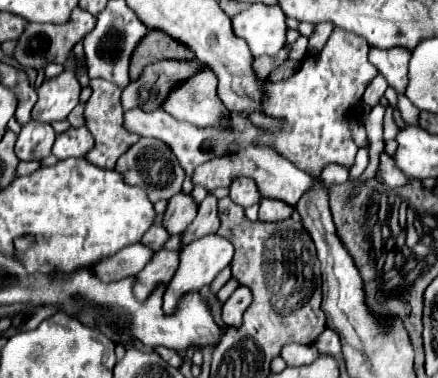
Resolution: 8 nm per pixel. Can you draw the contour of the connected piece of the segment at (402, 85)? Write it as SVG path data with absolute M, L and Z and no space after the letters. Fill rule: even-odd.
M370 50L370 62L378 68L378 72L388 80L390 88L402 94L408 86L408 50Z

